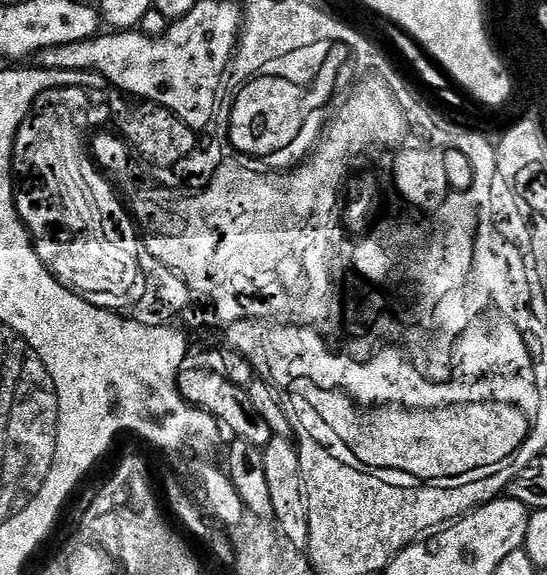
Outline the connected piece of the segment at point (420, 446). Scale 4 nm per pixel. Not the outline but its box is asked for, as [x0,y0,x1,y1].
[348,402,523,478]

